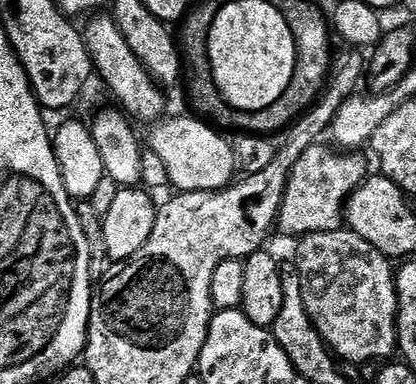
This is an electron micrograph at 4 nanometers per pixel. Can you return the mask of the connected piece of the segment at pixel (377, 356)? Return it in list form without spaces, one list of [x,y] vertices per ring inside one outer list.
[[[350,228],[333,232],[304,234],[298,239],[295,250],[295,266],[303,303],[315,331],[322,336],[328,350],[336,359],[354,364],[379,362],[390,359],[399,344],[399,293],[395,287],[396,271],[392,259],[385,257],[369,240],[361,240]]]

